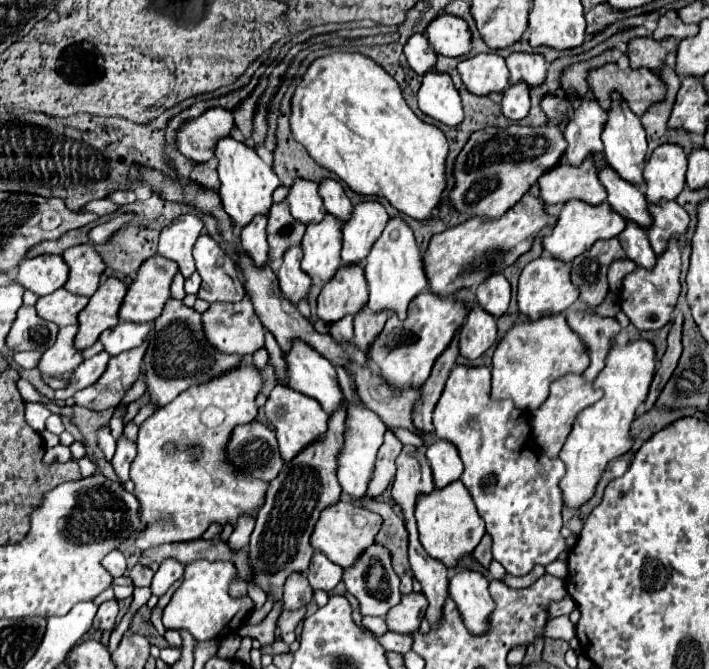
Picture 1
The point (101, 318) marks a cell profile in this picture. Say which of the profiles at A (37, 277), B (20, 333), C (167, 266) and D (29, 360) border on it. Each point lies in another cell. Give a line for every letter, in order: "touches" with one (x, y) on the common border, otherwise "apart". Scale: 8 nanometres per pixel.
A: apart
B: apart
C: touches (122, 301)
D: apart

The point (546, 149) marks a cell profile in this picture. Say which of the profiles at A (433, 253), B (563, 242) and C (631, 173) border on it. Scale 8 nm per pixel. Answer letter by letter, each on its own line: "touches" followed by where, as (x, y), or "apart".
A: touches (502, 214)
B: apart
C: apart

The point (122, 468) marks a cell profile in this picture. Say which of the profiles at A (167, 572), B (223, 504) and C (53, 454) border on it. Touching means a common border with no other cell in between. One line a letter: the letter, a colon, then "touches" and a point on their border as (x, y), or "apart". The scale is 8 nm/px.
A: apart
B: touches (132, 460)
C: apart

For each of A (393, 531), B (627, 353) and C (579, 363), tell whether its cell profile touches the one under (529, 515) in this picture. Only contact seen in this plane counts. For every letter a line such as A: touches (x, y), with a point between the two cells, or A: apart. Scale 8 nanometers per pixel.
A: apart
B: touches (560, 479)
C: touches (506, 398)

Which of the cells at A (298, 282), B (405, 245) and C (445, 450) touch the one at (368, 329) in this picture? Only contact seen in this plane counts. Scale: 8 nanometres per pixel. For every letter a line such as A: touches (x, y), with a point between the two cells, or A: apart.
A: apart
B: touches (378, 311)
C: apart

